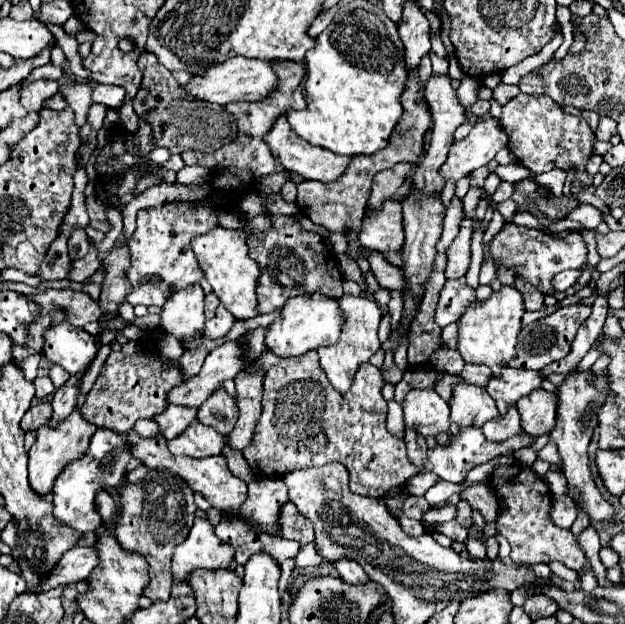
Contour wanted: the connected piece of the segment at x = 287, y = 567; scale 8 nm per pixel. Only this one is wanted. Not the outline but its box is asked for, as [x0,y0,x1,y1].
[279,558,295,598]

